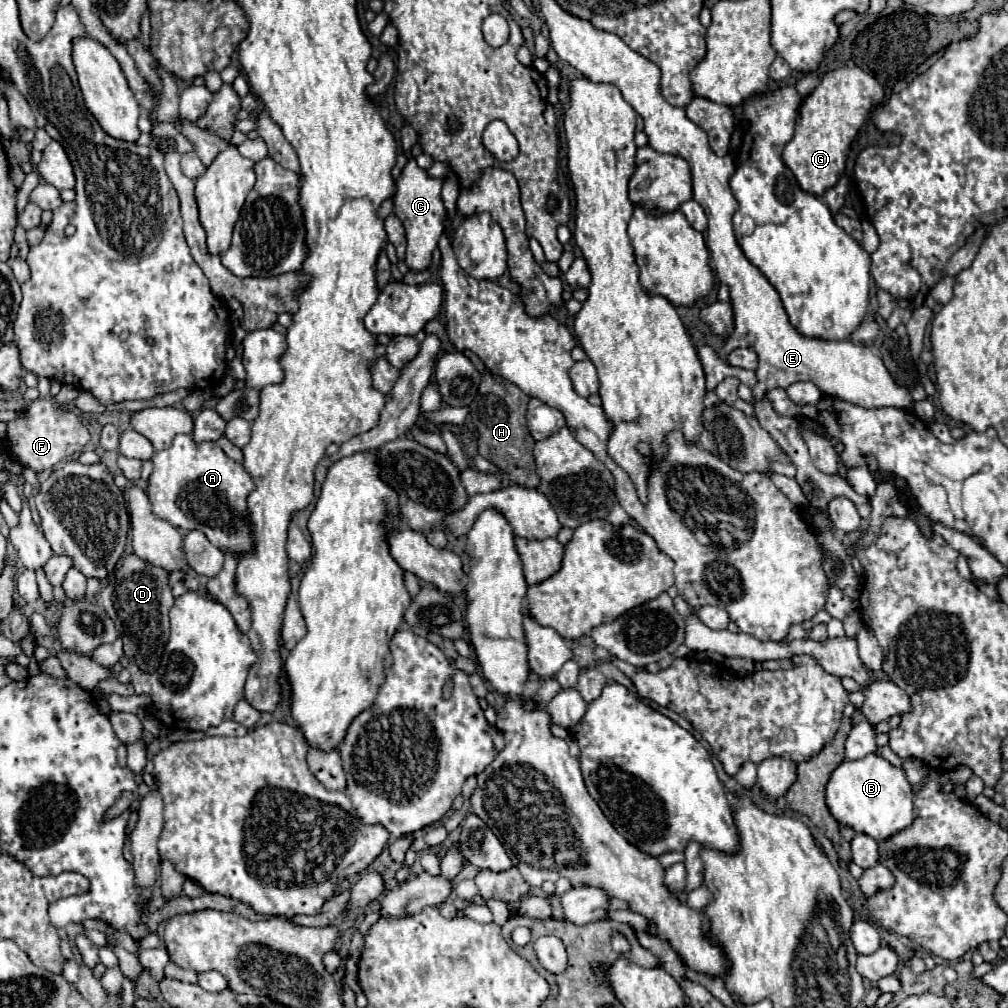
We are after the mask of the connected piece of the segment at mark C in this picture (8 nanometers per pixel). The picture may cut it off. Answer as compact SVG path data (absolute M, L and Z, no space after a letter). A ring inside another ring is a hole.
M411 157L403 167L397 179L397 193L393 199L393 215L401 219L407 237L407 255L405 263L411 271L427 269L431 263L431 253L437 249L437 241L443 235L443 221L445 221L445 205L441 199L443 179L433 179L425 169L421 169L415 159Z

